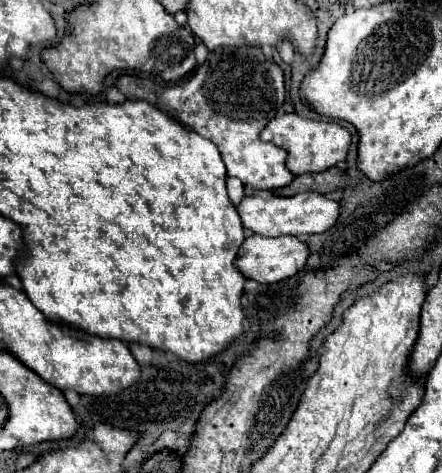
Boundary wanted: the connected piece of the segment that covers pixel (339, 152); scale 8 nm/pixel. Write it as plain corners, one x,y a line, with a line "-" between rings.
282,113
282,115
276,115
274,119
270,119
270,123
262,129
260,139
282,147
288,153
286,167
290,169
290,173
302,175
302,173
320,173
320,171
326,171
326,169
338,165
340,161
344,161
352,137
350,137
348,129
344,129
338,123
304,119
296,113

